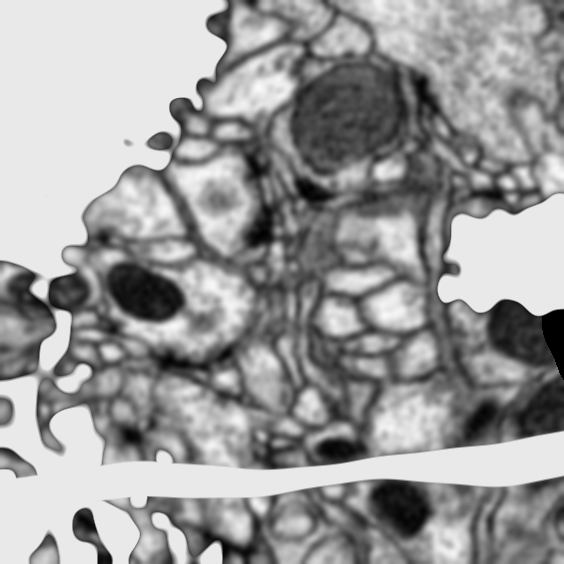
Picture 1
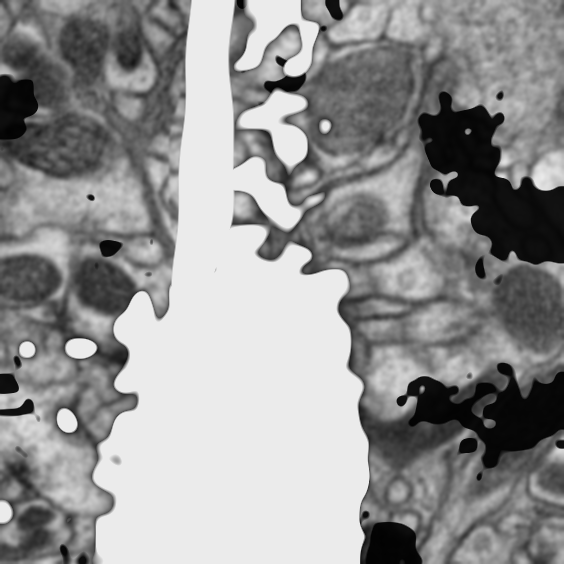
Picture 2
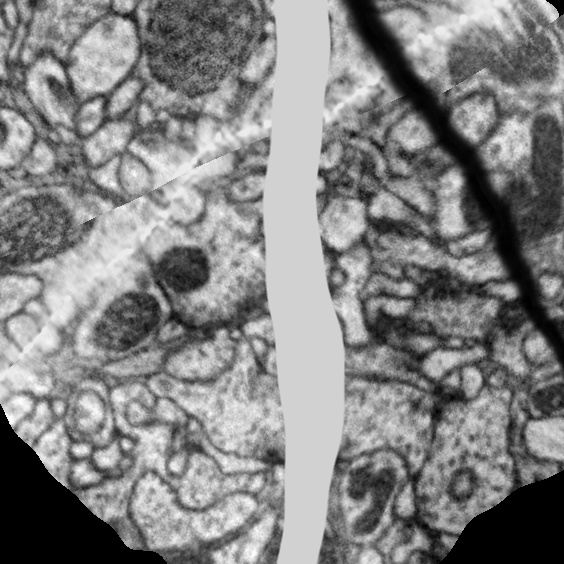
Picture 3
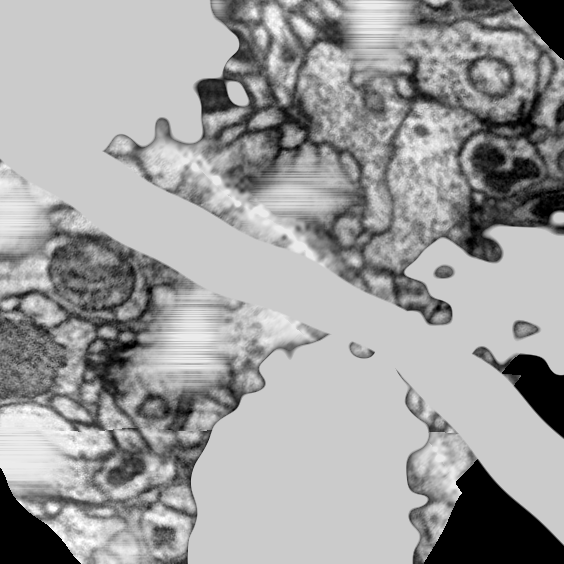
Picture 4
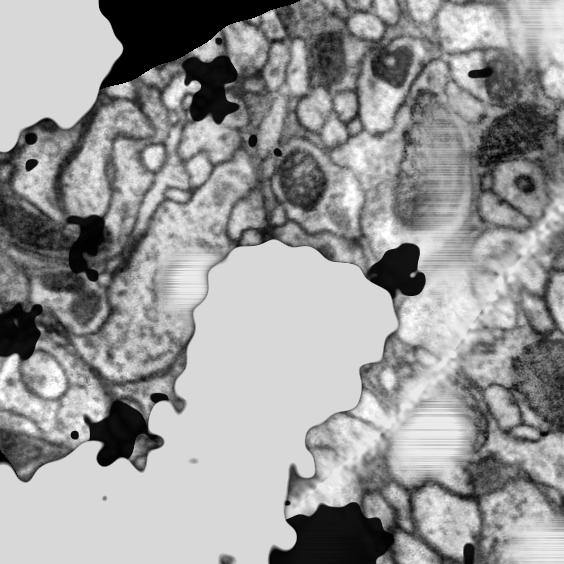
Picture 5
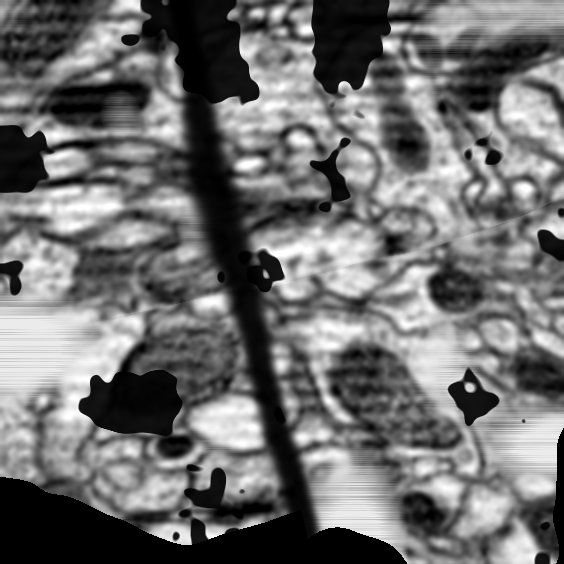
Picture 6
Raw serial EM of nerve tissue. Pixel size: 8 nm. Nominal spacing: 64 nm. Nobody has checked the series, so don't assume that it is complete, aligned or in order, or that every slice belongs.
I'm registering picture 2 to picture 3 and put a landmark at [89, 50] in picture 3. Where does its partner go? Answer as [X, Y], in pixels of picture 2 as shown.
[288, 45]

